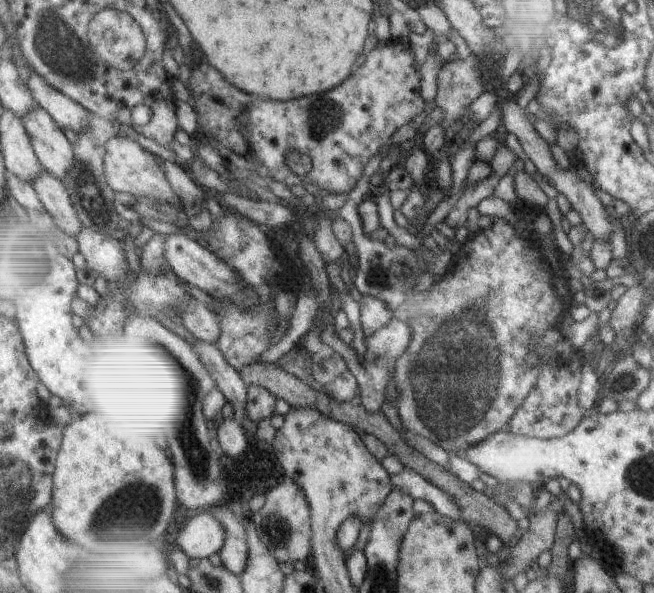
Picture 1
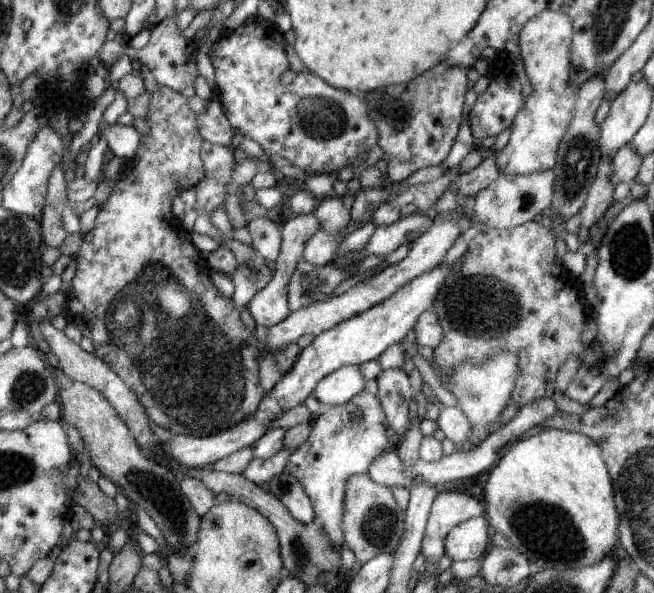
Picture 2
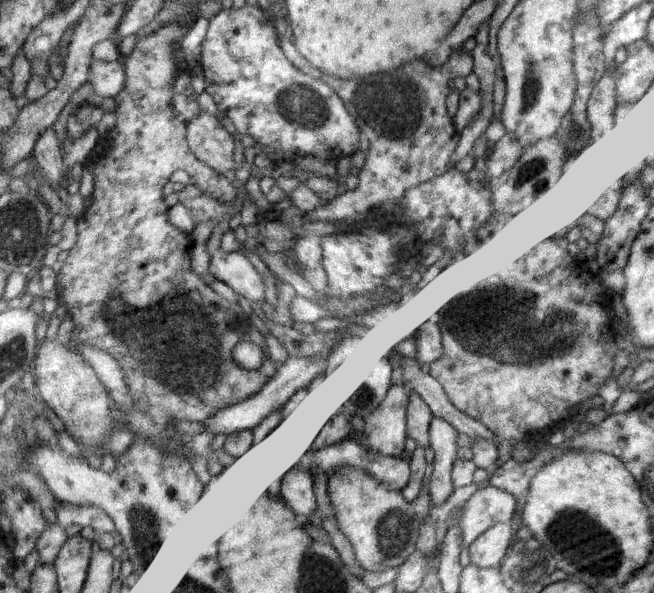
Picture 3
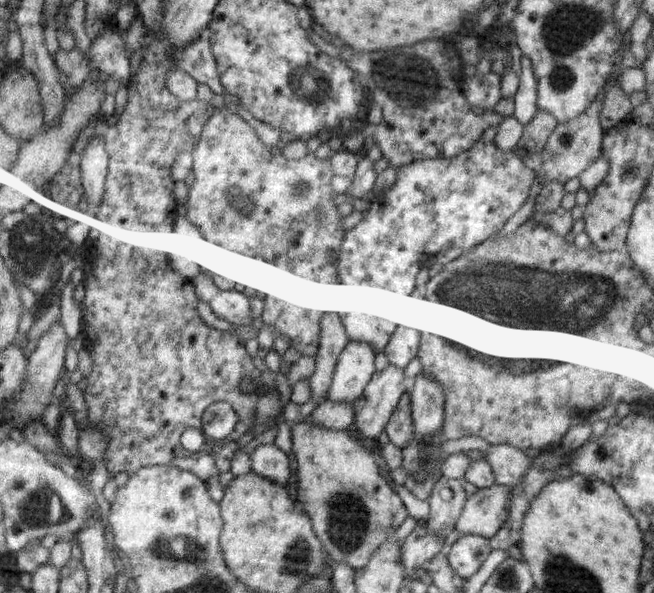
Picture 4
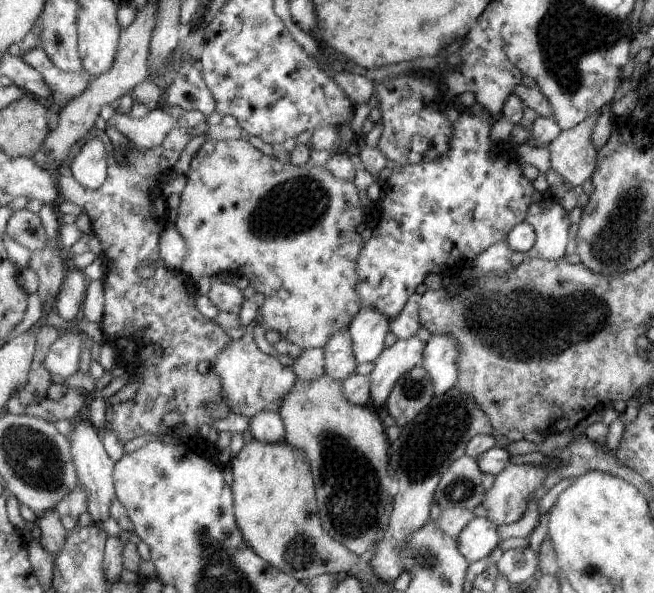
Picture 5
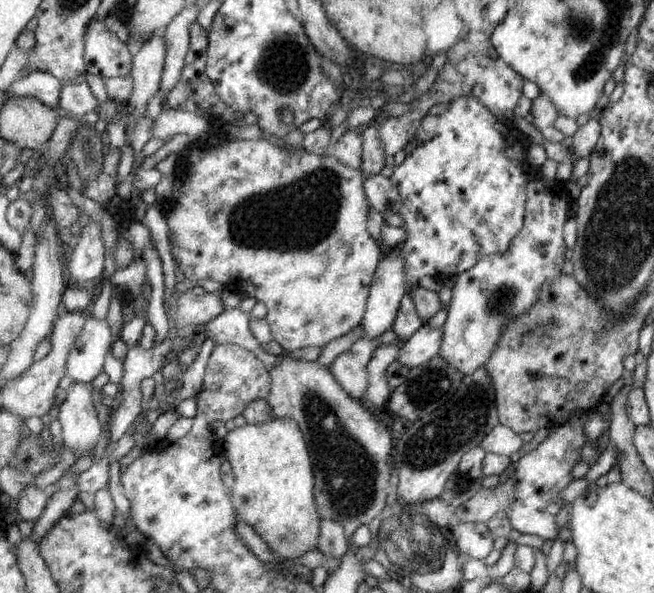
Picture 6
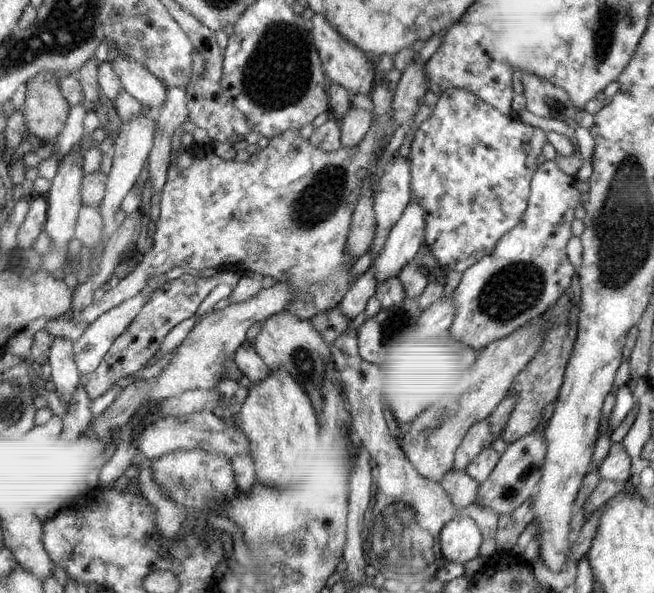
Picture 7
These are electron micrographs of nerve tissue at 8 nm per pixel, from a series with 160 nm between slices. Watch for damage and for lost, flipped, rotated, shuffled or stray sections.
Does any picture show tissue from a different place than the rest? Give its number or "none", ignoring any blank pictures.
none

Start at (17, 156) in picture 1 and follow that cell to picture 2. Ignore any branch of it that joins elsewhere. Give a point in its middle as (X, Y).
(648, 138)

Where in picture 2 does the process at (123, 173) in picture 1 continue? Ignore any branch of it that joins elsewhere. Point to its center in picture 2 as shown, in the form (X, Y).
(545, 46)

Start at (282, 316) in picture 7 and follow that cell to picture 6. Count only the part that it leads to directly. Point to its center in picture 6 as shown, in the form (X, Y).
(354, 454)

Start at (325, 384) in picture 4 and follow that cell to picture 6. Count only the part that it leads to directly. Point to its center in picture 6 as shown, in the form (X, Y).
(350, 367)

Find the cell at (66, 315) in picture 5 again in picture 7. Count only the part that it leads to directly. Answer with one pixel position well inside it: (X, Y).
(131, 153)

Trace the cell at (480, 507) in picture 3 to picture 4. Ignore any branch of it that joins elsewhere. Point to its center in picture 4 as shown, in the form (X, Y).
(484, 514)

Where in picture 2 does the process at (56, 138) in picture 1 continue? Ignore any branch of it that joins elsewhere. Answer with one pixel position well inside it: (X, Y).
(630, 107)

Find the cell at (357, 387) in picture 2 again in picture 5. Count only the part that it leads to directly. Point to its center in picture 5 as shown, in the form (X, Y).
(370, 330)

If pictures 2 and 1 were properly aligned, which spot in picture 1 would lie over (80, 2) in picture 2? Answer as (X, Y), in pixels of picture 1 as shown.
(573, 2)

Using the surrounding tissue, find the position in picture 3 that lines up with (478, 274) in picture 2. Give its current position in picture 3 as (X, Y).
(491, 291)

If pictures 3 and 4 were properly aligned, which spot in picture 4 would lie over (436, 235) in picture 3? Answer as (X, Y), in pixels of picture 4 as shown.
(442, 218)

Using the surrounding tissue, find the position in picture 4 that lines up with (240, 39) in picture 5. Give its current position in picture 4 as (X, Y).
(247, 18)

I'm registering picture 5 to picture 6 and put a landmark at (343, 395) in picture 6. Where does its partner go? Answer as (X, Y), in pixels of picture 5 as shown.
(342, 389)

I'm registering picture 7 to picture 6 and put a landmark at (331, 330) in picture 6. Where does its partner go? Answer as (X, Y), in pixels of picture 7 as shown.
(325, 313)

